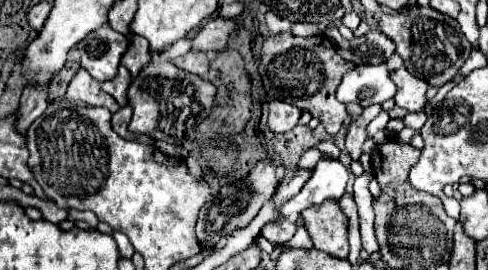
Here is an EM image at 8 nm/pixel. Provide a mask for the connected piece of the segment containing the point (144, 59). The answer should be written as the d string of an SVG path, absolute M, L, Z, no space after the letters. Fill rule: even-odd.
M135 37L133 43L129 45L127 53L125 53L123 59L121 59L121 63L131 71L133 77L135 77L149 61L151 61L149 43L147 43L147 39L143 39L143 37Z

